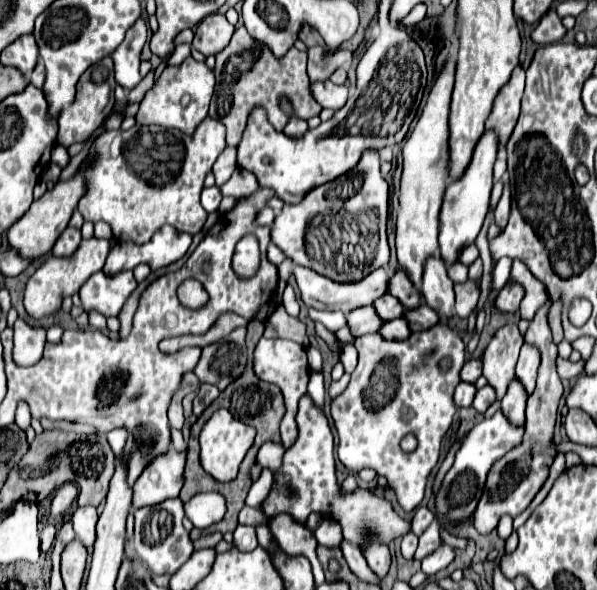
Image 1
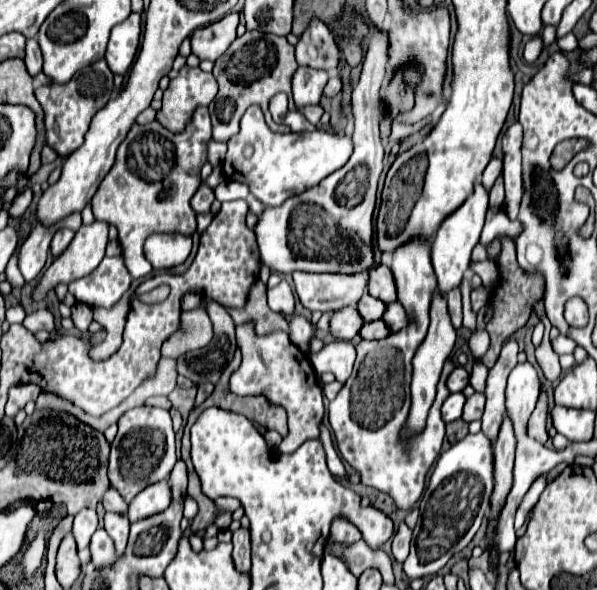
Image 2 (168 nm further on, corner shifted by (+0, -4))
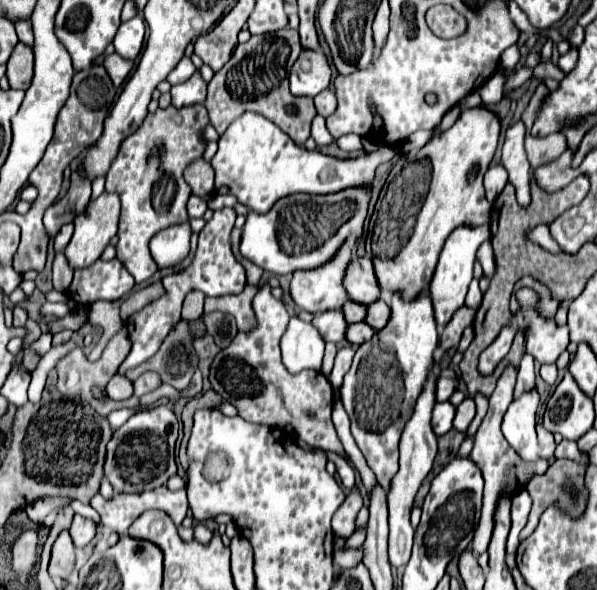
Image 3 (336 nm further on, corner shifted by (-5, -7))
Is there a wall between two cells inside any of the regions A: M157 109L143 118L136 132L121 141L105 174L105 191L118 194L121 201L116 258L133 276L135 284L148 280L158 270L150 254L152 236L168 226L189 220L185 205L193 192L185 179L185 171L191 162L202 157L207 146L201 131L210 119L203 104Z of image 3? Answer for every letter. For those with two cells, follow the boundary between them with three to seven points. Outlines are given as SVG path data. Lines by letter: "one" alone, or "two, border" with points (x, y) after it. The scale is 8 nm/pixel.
A: one

